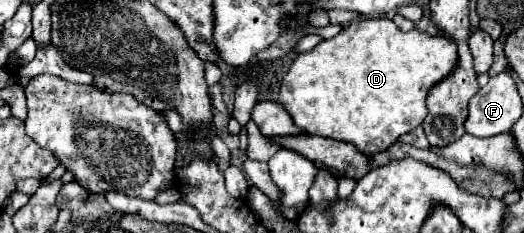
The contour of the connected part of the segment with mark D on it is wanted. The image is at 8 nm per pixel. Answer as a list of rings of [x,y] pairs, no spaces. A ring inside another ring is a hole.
[[[363,19],[359,23],[351,23],[347,27],[343,27],[333,39],[325,39],[321,41],[313,51],[301,53],[289,73],[285,75],[283,83],[281,83],[281,91],[279,91],[279,103],[291,113],[293,121],[297,123],[297,127],[305,129],[309,135],[319,135],[319,137],[329,137],[329,139],[337,139],[337,141],[347,141],[347,143],[355,143],[357,147],[361,147],[361,151],[365,153],[381,153],[385,149],[389,149],[393,143],[397,143],[397,139],[409,131],[413,131],[415,127],[419,127],[423,123],[423,119],[427,117],[427,93],[433,85],[437,85],[439,81],[443,81],[445,77],[449,77],[455,67],[457,67],[457,43],[453,39],[447,39],[447,35],[429,35],[423,33],[419,29],[411,29],[409,33],[403,33],[395,27],[395,23],[391,19]]]

